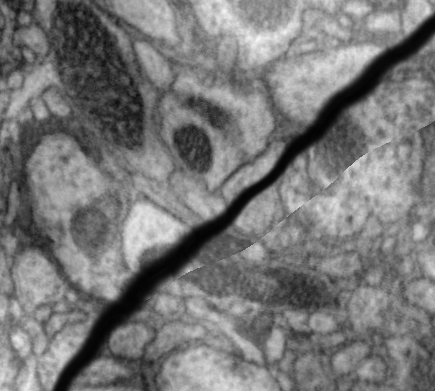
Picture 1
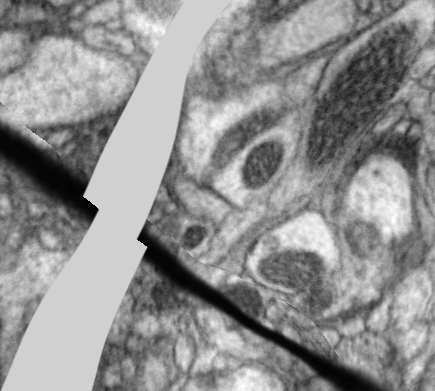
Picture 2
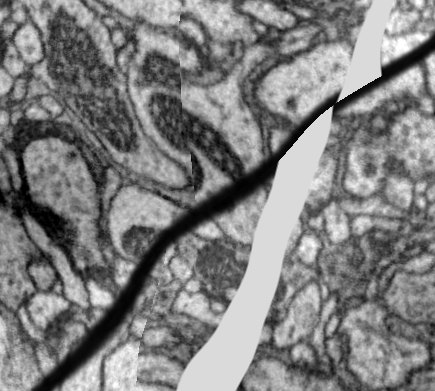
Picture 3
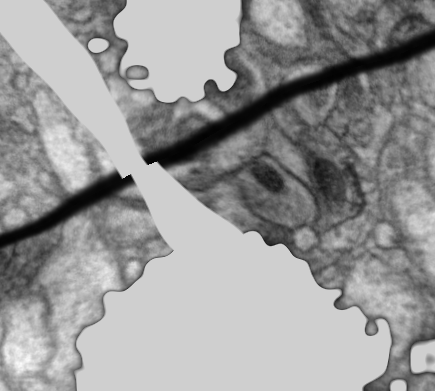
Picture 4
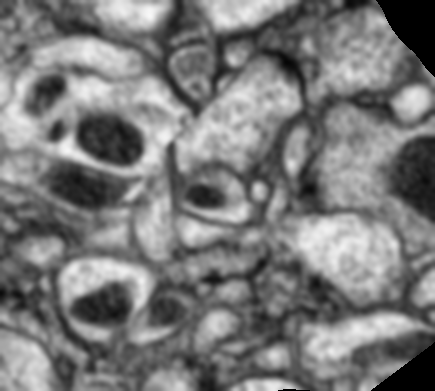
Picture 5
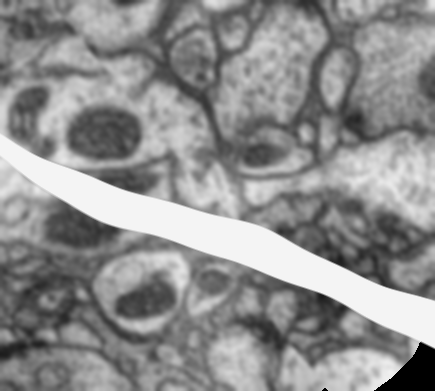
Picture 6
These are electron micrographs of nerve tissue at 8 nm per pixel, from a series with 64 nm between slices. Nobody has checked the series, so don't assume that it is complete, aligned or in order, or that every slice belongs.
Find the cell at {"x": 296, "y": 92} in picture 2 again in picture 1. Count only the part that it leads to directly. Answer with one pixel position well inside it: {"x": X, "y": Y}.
{"x": 157, "y": 70}

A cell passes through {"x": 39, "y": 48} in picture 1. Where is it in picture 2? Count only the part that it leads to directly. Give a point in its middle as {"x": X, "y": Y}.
{"x": 431, "y": 56}

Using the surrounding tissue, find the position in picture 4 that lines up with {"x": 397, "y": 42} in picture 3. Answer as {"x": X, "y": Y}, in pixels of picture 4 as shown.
{"x": 13, "y": 326}

